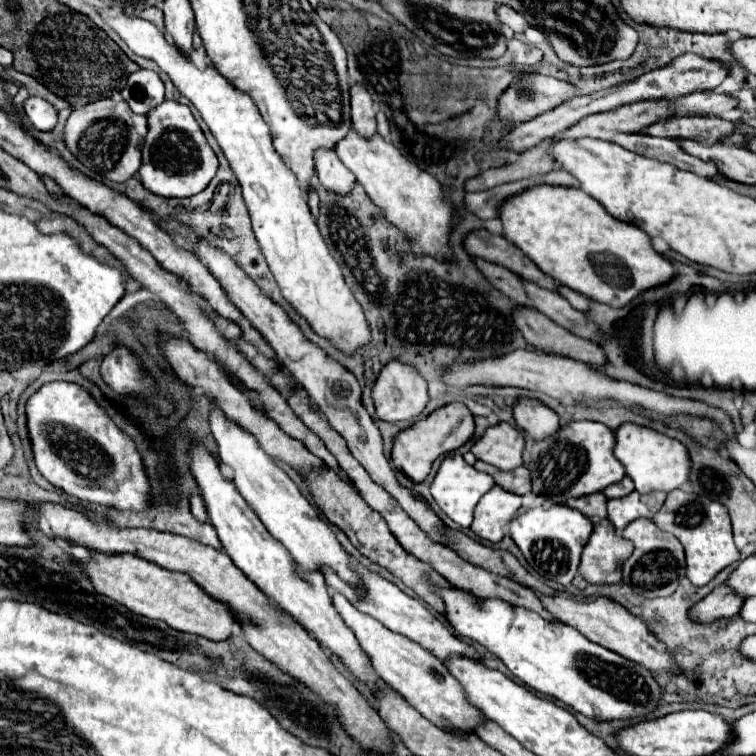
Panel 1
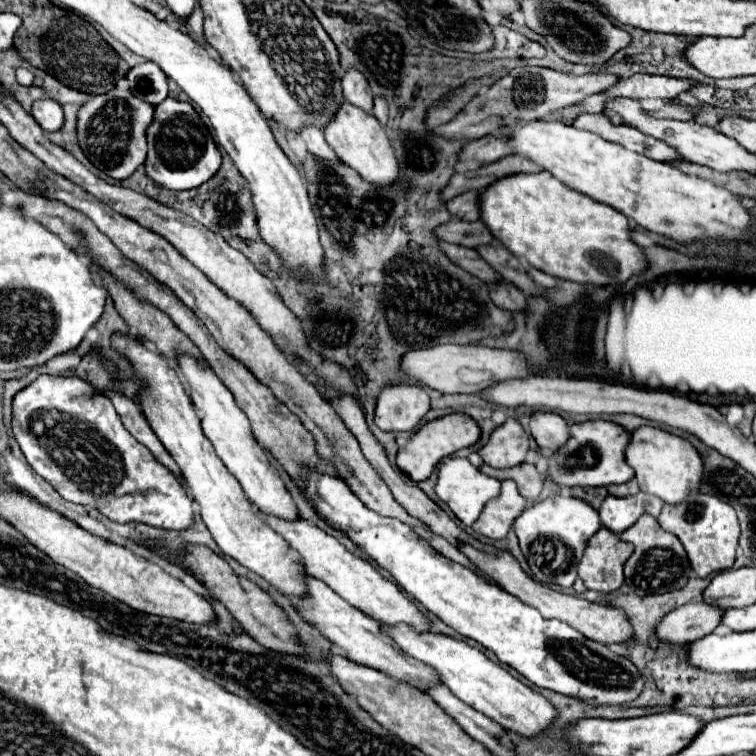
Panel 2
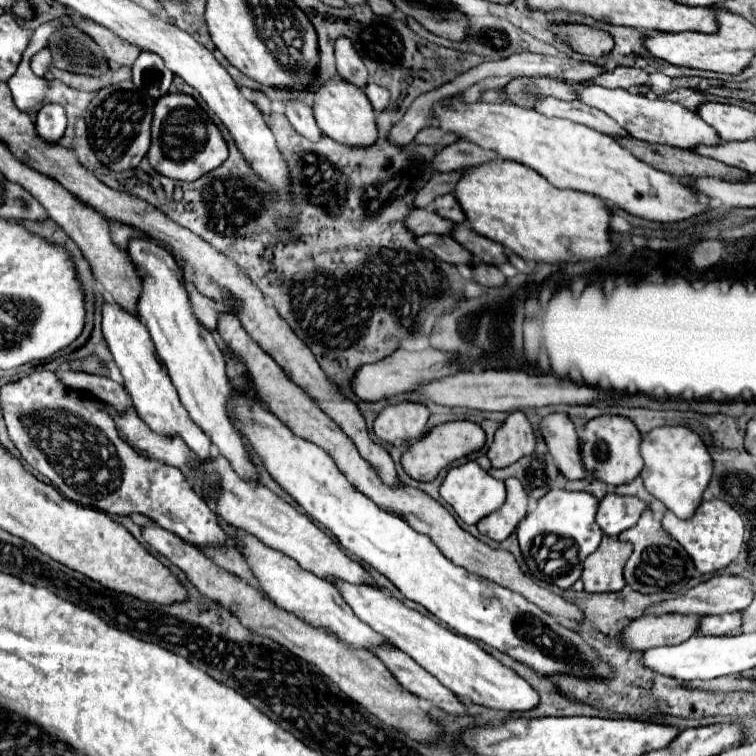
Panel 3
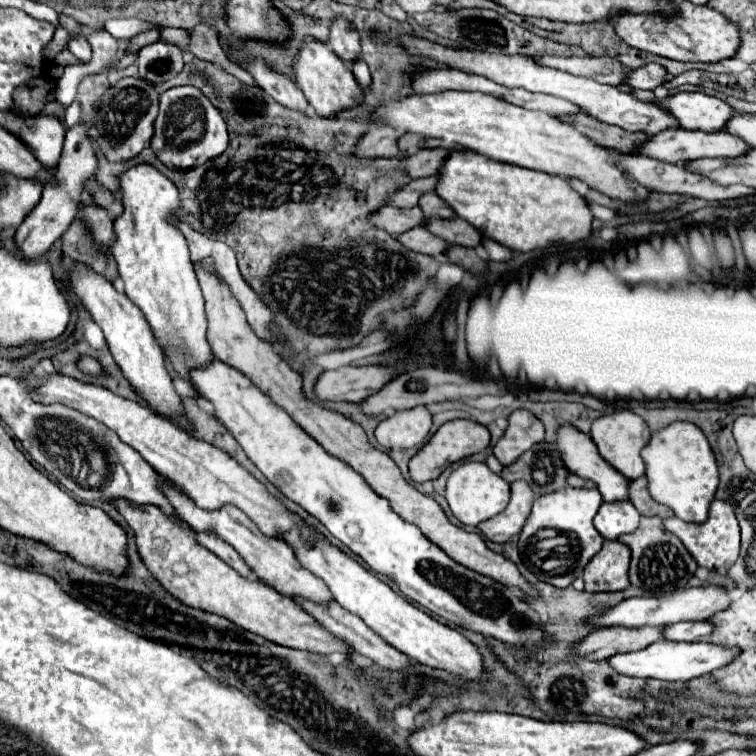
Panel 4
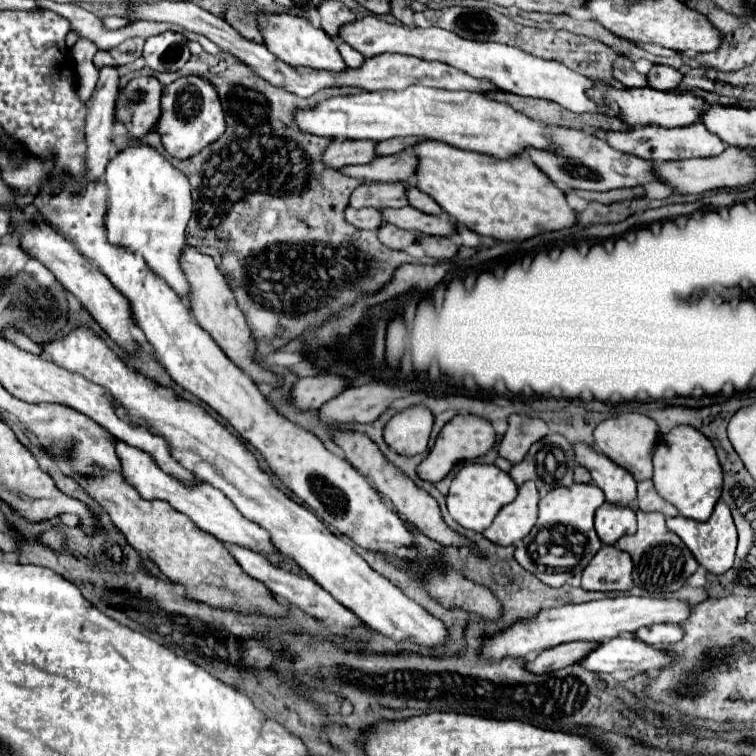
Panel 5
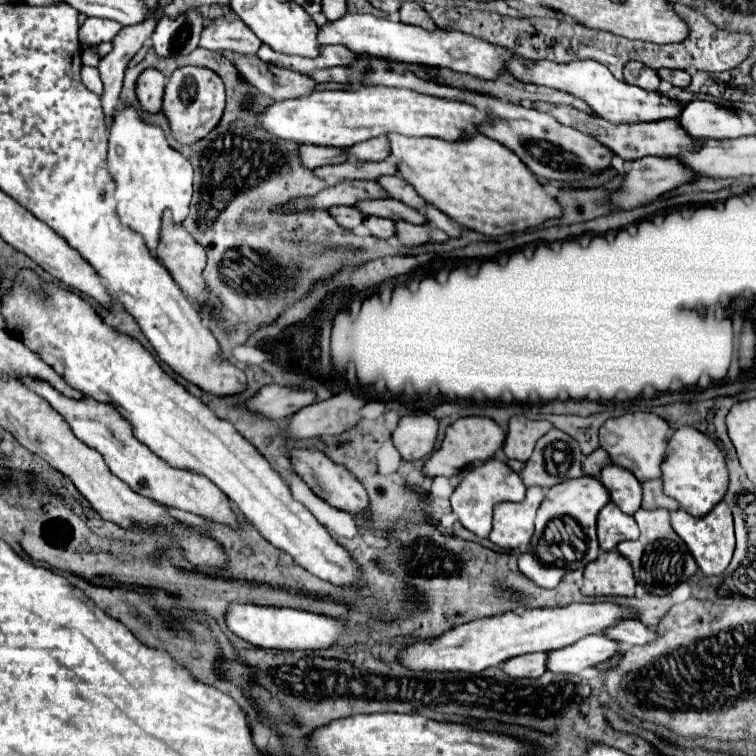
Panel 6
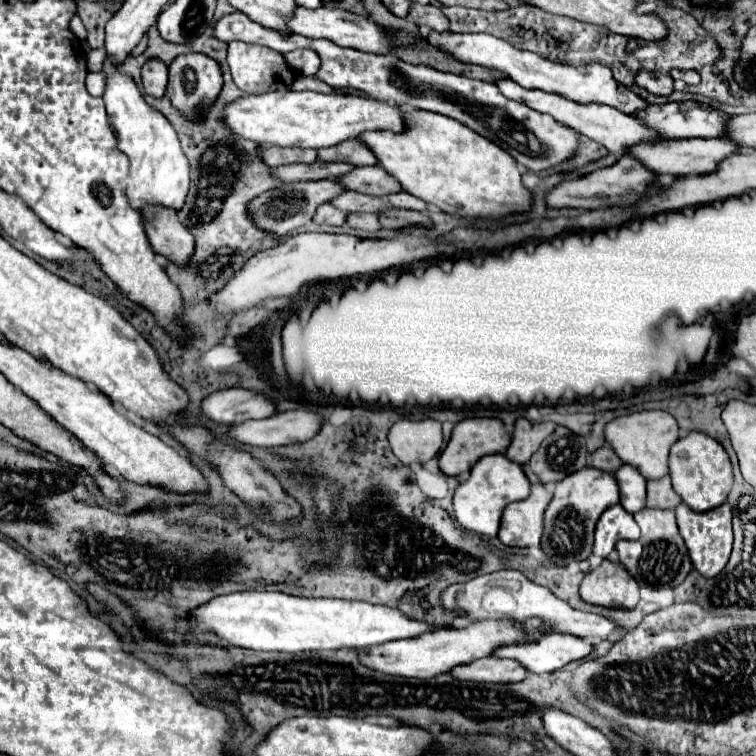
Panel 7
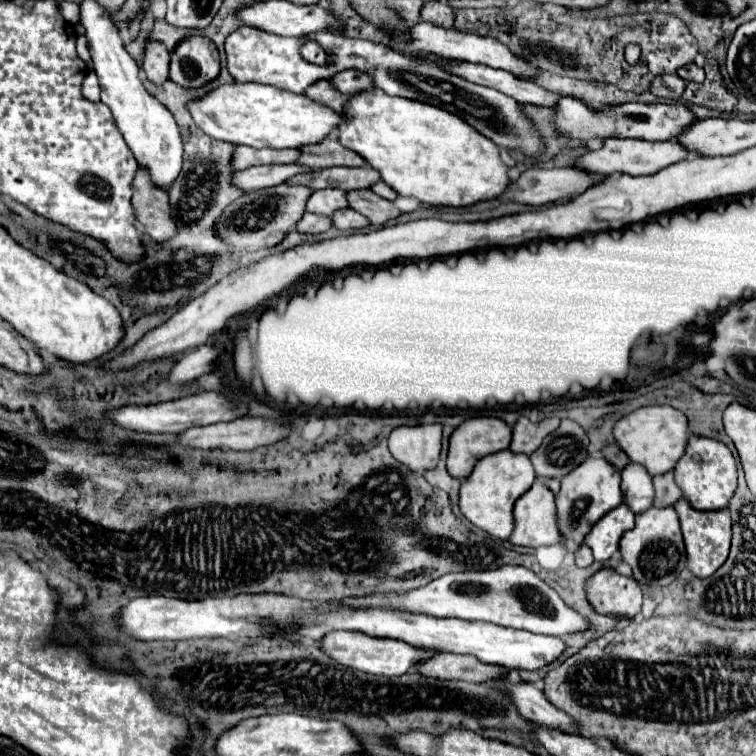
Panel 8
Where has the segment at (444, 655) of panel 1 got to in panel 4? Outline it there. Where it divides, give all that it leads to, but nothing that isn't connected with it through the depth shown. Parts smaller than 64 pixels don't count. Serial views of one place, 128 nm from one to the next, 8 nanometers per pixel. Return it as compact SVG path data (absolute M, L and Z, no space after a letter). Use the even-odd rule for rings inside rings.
M64 374L46 376L46 378L48 380L36 390L38 402L42 404L60 402L68 408L74 408L106 424L110 430L114 430L120 436L124 444L140 452L140 456L152 468L156 468L156 472L164 474L170 480L176 480L176 484L184 492L188 492L188 496L194 500L196 506L204 510L220 510L222 506L232 504L238 510L242 510L260 528L264 536L280 538L280 540L284 540L284 534L288 534L292 528L298 526L294 514L276 496L272 496L262 482L258 482L248 470L244 470L224 450L204 440L192 438L188 432L180 430L170 420L156 416L150 408L144 408L132 400L120 398L102 386L86 384Z

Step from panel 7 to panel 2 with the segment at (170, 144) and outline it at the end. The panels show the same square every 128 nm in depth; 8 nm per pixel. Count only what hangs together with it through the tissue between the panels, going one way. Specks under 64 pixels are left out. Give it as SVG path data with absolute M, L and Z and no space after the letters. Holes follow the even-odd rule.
M180 356L178 366L190 384L190 398L202 422L204 436L212 442L218 458L224 462L228 472L240 482L246 498L266 516L276 516L276 518L290 520L290 522L298 520L300 512L290 492L286 490L284 480L280 478L278 470L268 462L264 448L254 438L250 430L250 422L246 414L236 406L232 392L220 382L220 378L214 374L214 370L208 364L192 356Z

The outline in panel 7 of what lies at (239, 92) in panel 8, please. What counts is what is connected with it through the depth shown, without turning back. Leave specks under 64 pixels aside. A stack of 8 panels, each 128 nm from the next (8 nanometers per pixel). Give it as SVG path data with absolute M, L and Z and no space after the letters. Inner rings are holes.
M266 92L266 94L246 94L240 100L226 106L224 120L232 134L246 140L258 142L262 146L298 146L298 148L328 148L344 140L358 138L368 130L390 130L402 132L404 112L400 106L380 102L370 96L356 94L320 94L320 92Z

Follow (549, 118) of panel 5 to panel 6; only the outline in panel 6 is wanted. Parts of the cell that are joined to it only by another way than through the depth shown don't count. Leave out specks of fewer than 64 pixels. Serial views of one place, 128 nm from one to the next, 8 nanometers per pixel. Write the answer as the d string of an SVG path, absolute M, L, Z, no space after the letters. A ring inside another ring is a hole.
M440 68L438 76L442 80L446 80L450 86L458 86L458 90L470 90L470 92L494 96L498 100L522 104L526 108L534 108L536 102L548 102L548 104L554 104L554 106L558 106L558 104L573 106L595 115L585 102L578 100L578 98L572 98L566 92L536 86L536 84L524 84L524 82L518 82L516 78L512 78L512 76L500 76L498 80L480 80L480 78L474 78L470 74L458 74L458 72L446 70L446 68Z

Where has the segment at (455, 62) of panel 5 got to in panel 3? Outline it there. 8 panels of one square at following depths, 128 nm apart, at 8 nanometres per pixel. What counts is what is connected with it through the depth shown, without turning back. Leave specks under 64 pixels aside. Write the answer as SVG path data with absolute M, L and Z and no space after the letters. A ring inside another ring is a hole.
M586 86L586 88L578 90L578 100L602 110L612 120L616 120L622 128L626 128L630 132L630 136L644 140L644 142L666 144L666 146L690 150L690 152L694 152L700 146L722 144L722 138L716 134L716 130L712 126L708 126L696 112L690 112L676 102L668 102L662 98L650 100L648 96L640 96L640 94L634 94L624 88L610 90L610 88L602 88L602 86Z

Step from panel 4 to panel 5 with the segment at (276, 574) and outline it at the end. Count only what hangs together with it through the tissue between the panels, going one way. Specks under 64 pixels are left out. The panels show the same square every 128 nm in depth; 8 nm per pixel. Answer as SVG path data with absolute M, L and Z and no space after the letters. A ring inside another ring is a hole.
M118 442L116 448L118 448L120 462L122 462L122 476L126 478L126 482L128 482L130 486L134 486L134 488L138 490L138 494L140 494L142 498L146 498L146 500L158 498L158 500L168 502L174 510L178 510L178 512L186 514L188 518L192 518L192 522L194 522L200 530L208 532L208 534L214 536L216 540L220 540L220 542L224 542L224 544L238 544L238 546L256 550L256 552L260 552L262 556L266 556L266 558L268 558L274 566L278 566L278 568L282 568L282 566L286 566L286 564L296 566L296 562L294 562L292 558L284 556L284 554L272 544L272 538L268 536L268 532L266 532L262 526L258 526L256 522L250 522L248 518L244 518L244 516L238 512L238 508L236 508L220 490L216 490L214 486L202 482L202 484L198 484L196 488L186 488L184 484L176 482L172 476L168 476L166 472L162 472L162 470L158 468L158 464L156 464L148 454L144 454L142 450L132 448L132 446L124 444L124 442Z

